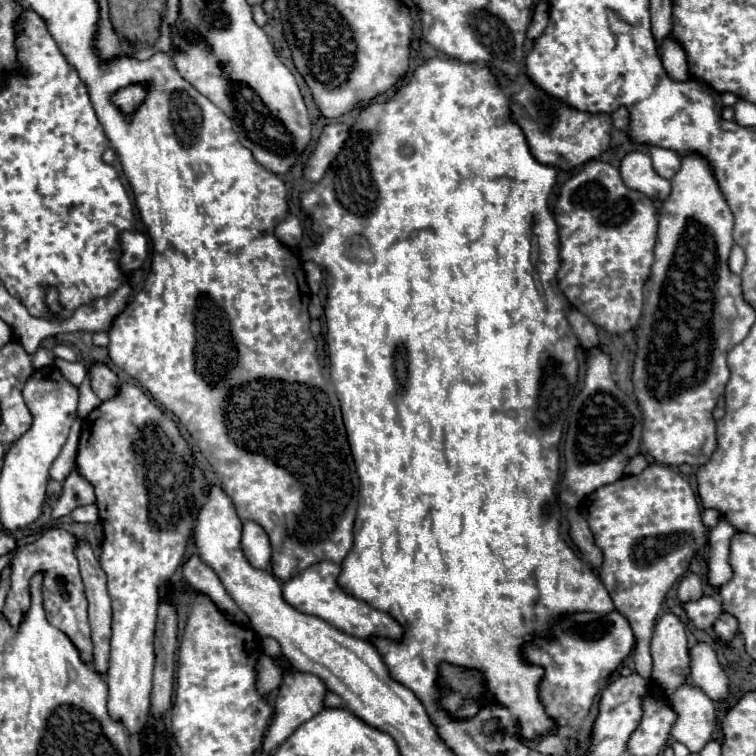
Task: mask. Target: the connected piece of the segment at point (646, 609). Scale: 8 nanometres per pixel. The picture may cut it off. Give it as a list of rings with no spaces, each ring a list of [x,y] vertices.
[[[652,463],[648,465],[640,475],[622,477],[616,483],[600,487],[596,493],[592,493],[586,503],[584,511],[588,511],[586,519],[590,525],[590,531],[594,535],[596,547],[602,551],[602,567],[598,569],[598,575],[608,589],[616,611],[620,611],[634,633],[636,645],[632,651],[632,659],[636,665],[636,673],[644,679],[650,679],[652,673],[652,657],[650,657],[650,637],[656,623],[656,617],[660,613],[662,601],[670,587],[688,571],[688,565],[696,551],[706,545],[708,541],[708,529],[702,523],[702,515],[698,509],[698,501],[694,491],[690,489],[690,483],[672,467]]]

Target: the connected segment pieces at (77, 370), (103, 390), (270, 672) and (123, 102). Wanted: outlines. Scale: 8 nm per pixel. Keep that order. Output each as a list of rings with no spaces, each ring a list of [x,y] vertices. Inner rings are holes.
[[[54,357],[54,365],[62,371],[62,375],[72,383],[72,385],[76,385],[76,387],[80,387],[82,385],[82,381],[84,381],[84,377],[86,377],[86,367],[84,367],[84,363],[68,363],[68,361],[64,361],[64,359],[58,359],[58,357]]]
[[[92,365],[90,375],[92,375],[92,389],[102,401],[106,401],[106,399],[116,395],[118,377],[106,365]]]
[[[266,655],[260,657],[258,663],[258,691],[268,695],[270,691],[274,691],[282,681],[282,671],[274,665],[274,661]]]
[[[130,85],[126,89],[120,89],[116,95],[114,95],[114,103],[126,113],[134,113],[134,109],[144,101],[146,97],[146,89],[142,85]]]

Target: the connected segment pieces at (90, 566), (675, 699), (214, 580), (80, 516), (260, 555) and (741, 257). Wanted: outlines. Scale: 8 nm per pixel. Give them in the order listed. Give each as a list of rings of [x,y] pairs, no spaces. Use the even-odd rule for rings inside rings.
[[[84,541],[76,547],[76,557],[80,561],[80,573],[86,587],[88,599],[88,617],[92,627],[92,643],[94,643],[94,667],[98,673],[106,673],[108,669],[108,653],[110,653],[110,637],[112,637],[112,609],[110,597],[106,591],[106,573],[102,571],[92,547]]]
[[[680,685],[680,689],[670,695],[670,705],[678,713],[678,721],[672,727],[672,739],[686,745],[690,753],[700,753],[712,739],[716,727],[712,699],[692,685]]]
[[[192,555],[184,563],[184,577],[196,591],[202,591],[212,597],[212,601],[226,613],[230,613],[238,623],[248,625],[248,617],[242,613],[242,609],[232,601],[232,597],[226,593],[220,577],[214,573],[212,567],[208,567],[198,555]]]
[[[86,505],[86,507],[78,507],[76,509],[76,517],[72,517],[76,523],[98,523],[99,511],[94,505]]]
[[[244,521],[242,551],[252,567],[266,569],[270,563],[270,541],[264,529],[254,521]]]
[[[734,245],[734,247],[732,247],[732,251],[730,251],[730,259],[728,259],[728,265],[730,265],[732,273],[740,275],[740,271],[742,271],[742,267],[744,267],[744,261],[746,261],[746,255],[744,255],[742,247]]]

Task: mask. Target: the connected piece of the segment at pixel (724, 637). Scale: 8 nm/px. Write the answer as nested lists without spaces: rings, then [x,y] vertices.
[[[722,613],[722,617],[720,617],[720,619],[716,621],[716,625],[714,625],[714,635],[716,635],[722,643],[730,643],[730,641],[734,639],[736,631],[738,631],[738,621],[736,621],[732,615]]]

